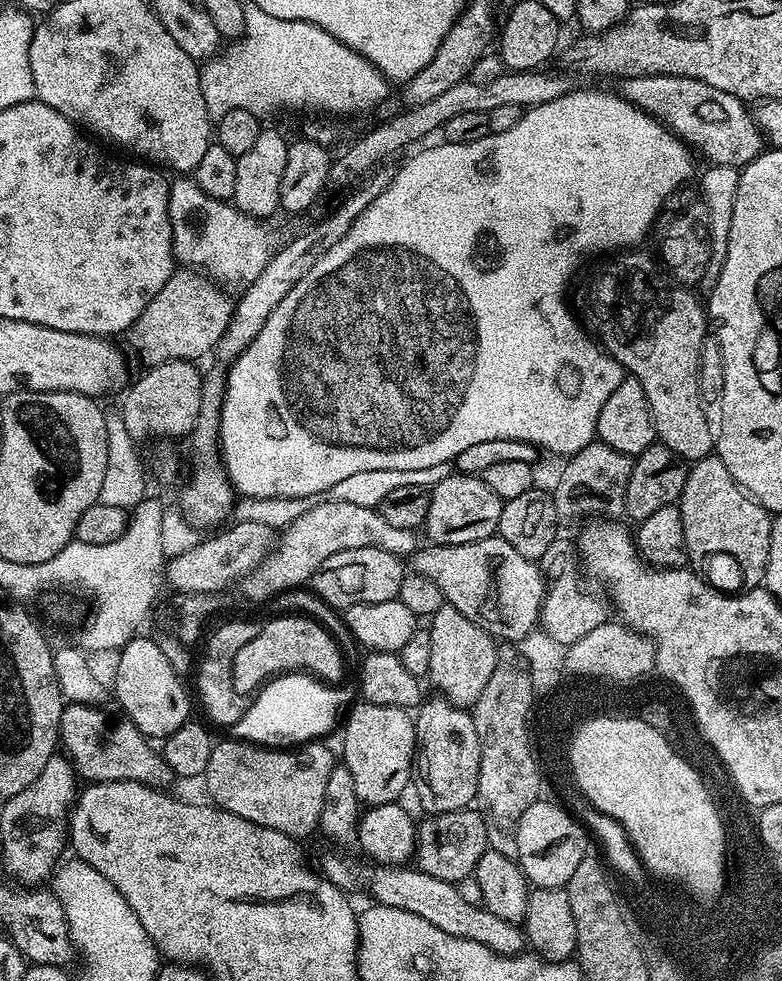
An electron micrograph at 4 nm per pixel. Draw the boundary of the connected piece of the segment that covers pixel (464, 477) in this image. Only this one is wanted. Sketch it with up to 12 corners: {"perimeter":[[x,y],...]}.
{"perimeter":[[476,474],[431,485],[432,544],[497,535],[504,501]]}

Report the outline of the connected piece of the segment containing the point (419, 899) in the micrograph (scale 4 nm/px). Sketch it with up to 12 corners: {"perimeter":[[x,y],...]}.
{"perimeter":[[343,851],[318,868],[337,888],[410,910],[503,956],[525,951],[521,925],[470,906],[416,866],[360,865]]}

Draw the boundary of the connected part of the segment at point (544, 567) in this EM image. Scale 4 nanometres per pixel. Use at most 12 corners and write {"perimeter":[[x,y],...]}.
{"perimeter":[[550,542],[538,561],[546,587],[539,627],[578,642],[609,619],[580,585],[578,548]]}

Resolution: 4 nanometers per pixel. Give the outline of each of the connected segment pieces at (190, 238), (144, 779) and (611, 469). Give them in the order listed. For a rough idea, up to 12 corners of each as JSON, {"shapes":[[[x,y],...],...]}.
{"shapes":[[[169,183],[173,257],[221,286],[278,249],[263,219]],[[68,704],[58,744],[88,782],[173,783],[138,726]],[[598,438],[567,457],[557,521],[623,517],[633,457]]]}

